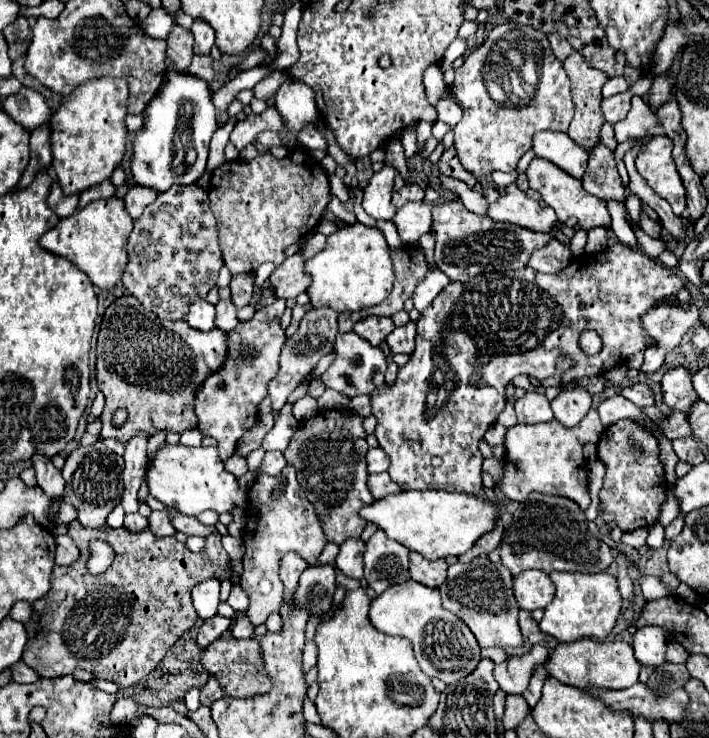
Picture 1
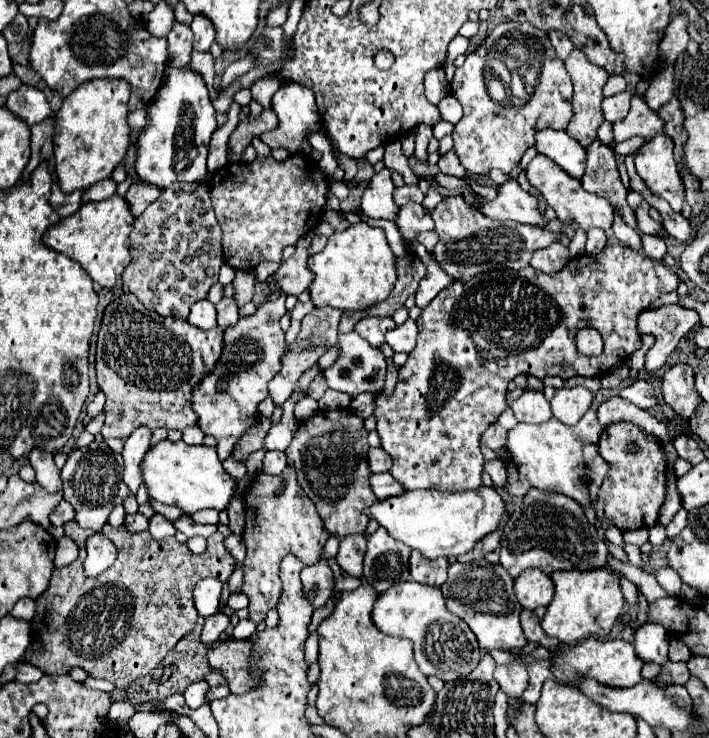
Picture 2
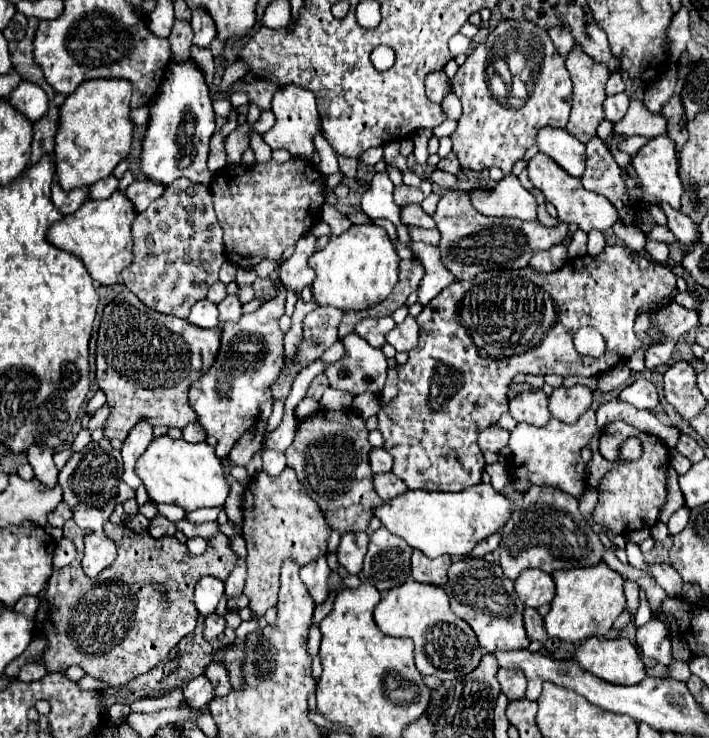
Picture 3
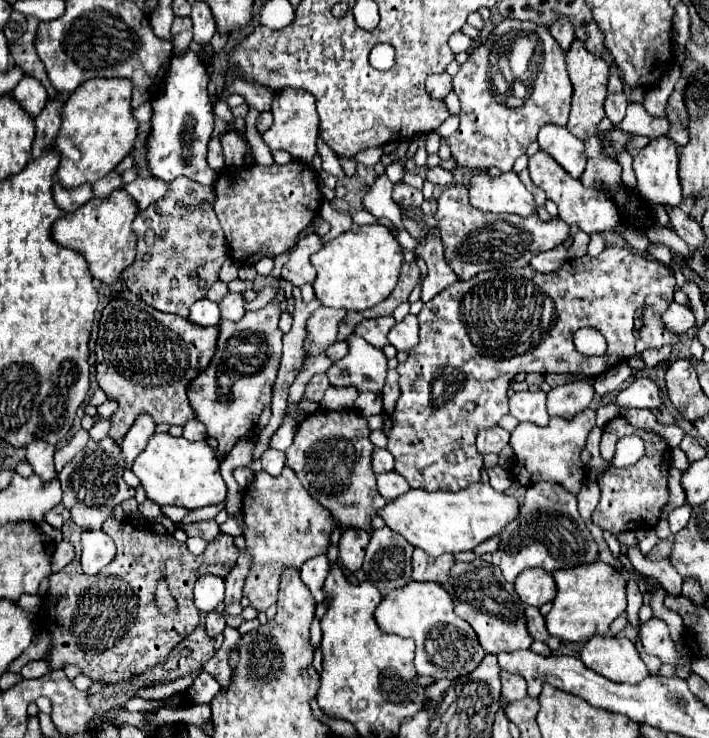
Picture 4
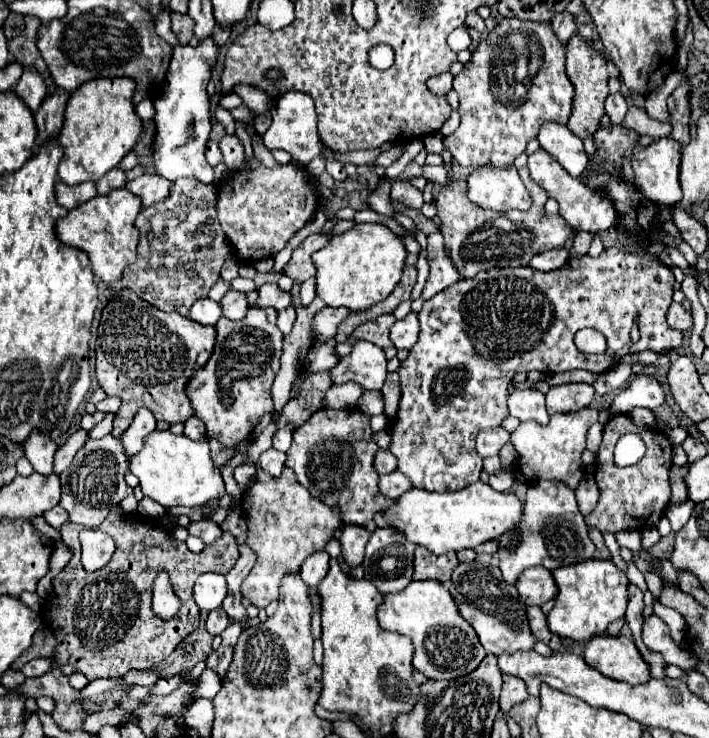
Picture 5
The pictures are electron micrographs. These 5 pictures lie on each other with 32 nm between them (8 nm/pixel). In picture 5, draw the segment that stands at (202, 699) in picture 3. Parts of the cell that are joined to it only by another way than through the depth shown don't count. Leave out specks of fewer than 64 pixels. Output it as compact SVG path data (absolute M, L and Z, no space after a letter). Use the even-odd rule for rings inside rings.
M206 668L200 676L200 684L196 690L196 698L214 698L216 692L220 690L220 676L216 670Z

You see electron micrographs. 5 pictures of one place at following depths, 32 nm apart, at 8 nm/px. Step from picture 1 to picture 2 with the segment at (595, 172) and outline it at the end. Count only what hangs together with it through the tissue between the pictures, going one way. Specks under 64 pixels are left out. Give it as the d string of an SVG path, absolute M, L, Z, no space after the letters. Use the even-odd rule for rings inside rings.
M598 138L586 148L586 152L588 160L586 160L586 172L582 176L582 186L594 194L600 194L602 198L608 198L610 204L618 208L620 218L628 226L636 228L636 212L626 202L628 190L620 180L614 152Z

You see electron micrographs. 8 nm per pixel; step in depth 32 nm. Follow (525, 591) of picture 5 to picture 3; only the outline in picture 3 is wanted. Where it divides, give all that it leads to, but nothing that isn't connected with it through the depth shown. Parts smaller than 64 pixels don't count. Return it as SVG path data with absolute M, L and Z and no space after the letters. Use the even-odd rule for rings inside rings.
M538 568L524 570L516 578L514 588L516 588L516 594L520 596L520 600L532 608L538 608L542 604L550 604L556 594L552 576L544 570L538 570Z

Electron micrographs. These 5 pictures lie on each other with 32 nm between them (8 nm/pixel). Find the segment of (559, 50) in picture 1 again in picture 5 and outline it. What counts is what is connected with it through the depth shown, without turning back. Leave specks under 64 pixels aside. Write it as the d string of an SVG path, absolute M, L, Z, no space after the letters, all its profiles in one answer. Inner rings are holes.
M558 12L552 18L552 30L556 32L558 40L562 44L566 44L570 40L570 36L576 32L576 18L574 18L574 14L570 14L570 12Z

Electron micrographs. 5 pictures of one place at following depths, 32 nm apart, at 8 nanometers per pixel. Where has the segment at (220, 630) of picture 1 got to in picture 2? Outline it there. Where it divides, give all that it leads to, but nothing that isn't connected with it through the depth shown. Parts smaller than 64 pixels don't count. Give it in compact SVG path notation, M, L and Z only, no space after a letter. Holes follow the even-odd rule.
M220 612L212 614L212 616L206 618L206 624L202 628L202 636L200 638L206 644L212 644L212 642L216 642L220 638L220 634L226 630L226 626L228 626L228 616L224 616Z

